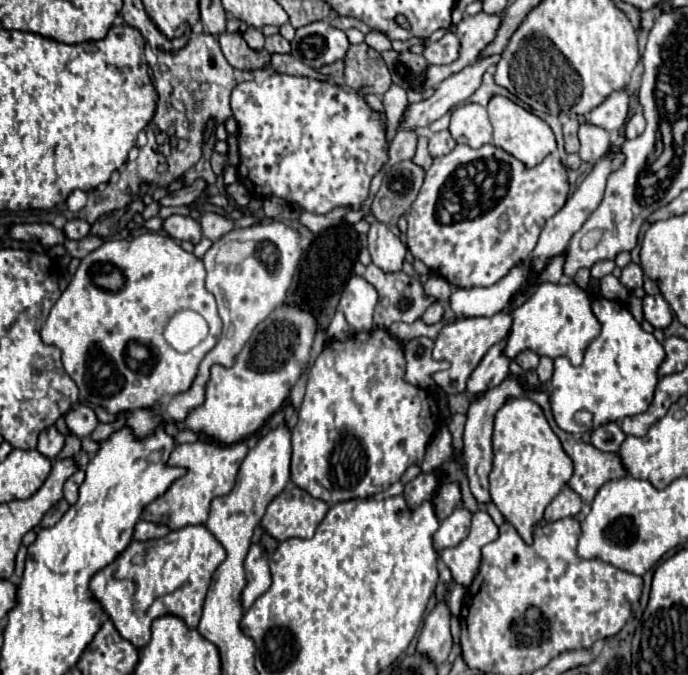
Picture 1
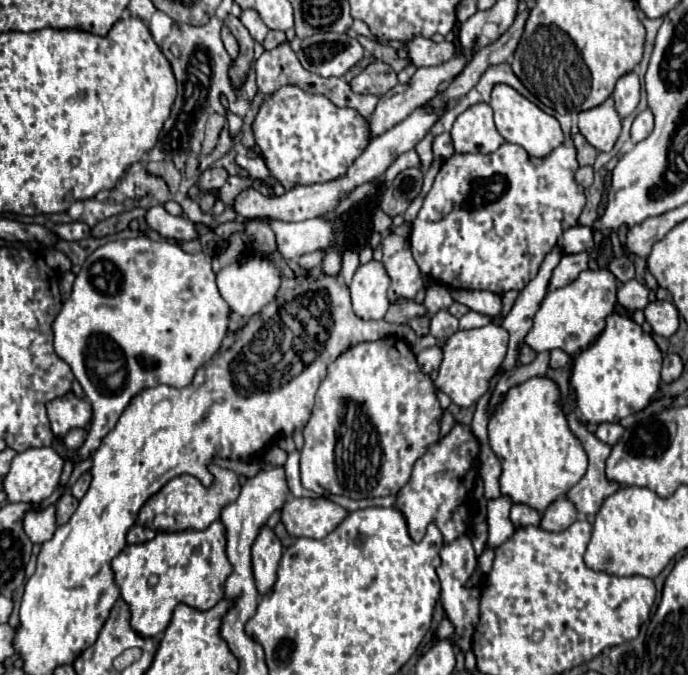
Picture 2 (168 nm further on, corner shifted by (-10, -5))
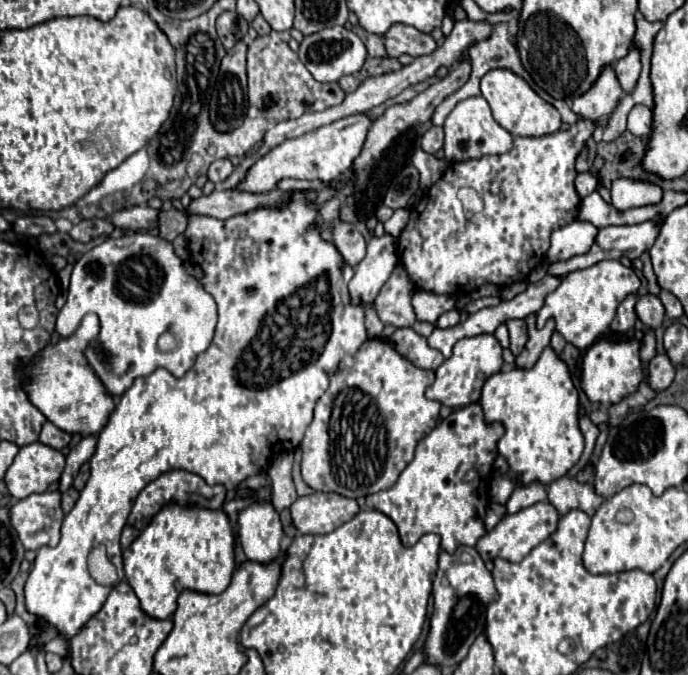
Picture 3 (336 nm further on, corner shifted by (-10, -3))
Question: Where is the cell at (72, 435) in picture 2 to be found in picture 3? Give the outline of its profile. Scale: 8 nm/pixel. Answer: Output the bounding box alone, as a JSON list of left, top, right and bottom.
[39,421,71,449]

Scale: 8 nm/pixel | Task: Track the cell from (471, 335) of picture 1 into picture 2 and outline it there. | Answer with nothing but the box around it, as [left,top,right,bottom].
[435,323,509,407]

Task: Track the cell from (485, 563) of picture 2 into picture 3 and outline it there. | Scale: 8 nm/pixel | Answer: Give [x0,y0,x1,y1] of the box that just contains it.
[475,501,559,561]

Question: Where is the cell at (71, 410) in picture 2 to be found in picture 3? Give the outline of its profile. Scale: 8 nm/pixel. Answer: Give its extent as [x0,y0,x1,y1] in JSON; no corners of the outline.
[21,315,115,437]

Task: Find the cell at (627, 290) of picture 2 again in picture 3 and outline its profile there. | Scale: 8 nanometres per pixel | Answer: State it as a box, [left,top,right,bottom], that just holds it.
[611,295,637,335]

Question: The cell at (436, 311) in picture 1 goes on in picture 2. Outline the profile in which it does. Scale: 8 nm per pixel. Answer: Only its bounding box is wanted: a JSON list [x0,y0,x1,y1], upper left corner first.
[431,311,459,339]

